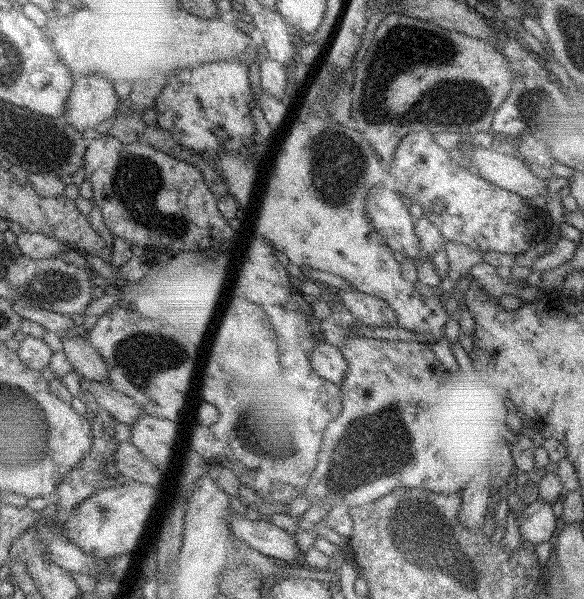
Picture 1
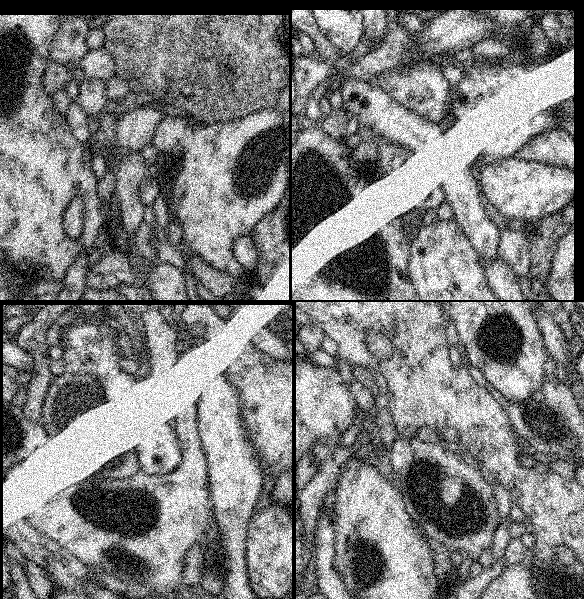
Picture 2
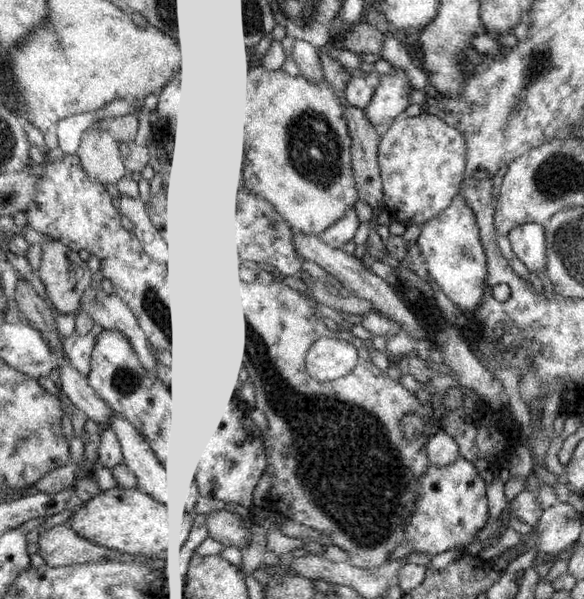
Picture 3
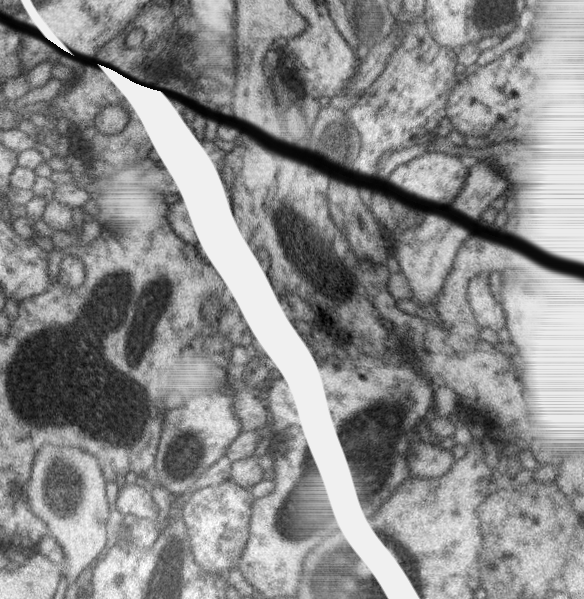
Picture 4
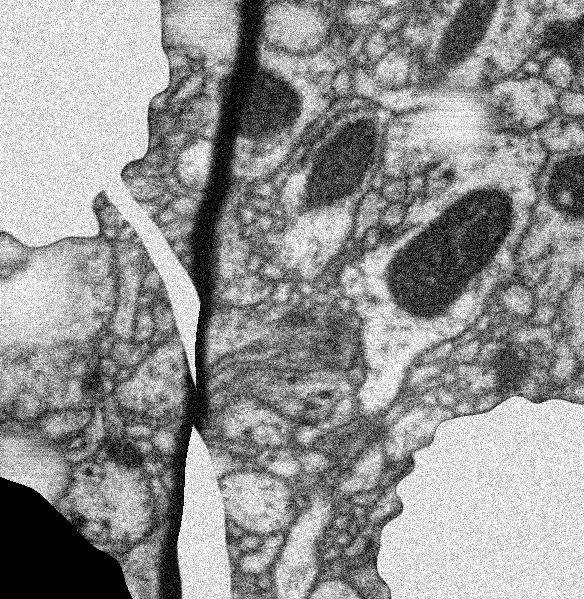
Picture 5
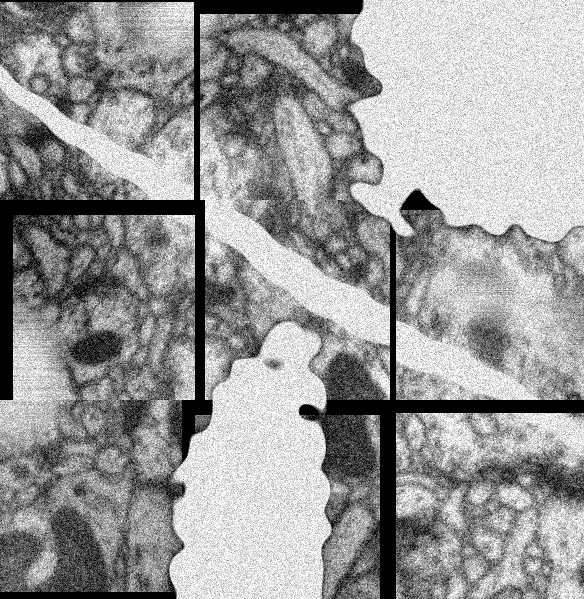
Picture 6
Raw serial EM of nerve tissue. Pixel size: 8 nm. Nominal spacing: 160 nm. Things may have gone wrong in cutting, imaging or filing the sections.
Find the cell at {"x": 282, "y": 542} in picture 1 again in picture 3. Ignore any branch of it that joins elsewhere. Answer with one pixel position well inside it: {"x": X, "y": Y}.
{"x": 152, "y": 478}

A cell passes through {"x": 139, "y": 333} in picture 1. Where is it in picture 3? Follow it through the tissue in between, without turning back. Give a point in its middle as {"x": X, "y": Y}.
{"x": 226, "y": 454}

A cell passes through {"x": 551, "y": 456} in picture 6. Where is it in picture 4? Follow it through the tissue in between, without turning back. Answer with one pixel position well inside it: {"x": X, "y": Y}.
{"x": 107, "y": 357}

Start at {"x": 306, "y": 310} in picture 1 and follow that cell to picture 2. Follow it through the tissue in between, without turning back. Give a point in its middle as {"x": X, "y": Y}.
{"x": 340, "y": 273}

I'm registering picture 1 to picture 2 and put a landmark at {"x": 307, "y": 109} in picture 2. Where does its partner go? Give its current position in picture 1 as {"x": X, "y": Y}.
{"x": 312, "y": 513}

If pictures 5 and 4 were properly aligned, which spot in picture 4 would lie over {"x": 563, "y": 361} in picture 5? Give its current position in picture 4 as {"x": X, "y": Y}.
{"x": 526, "y": 467}

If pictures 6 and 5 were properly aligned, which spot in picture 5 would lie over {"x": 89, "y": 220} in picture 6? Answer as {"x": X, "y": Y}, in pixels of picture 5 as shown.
{"x": 321, "y": 511}

